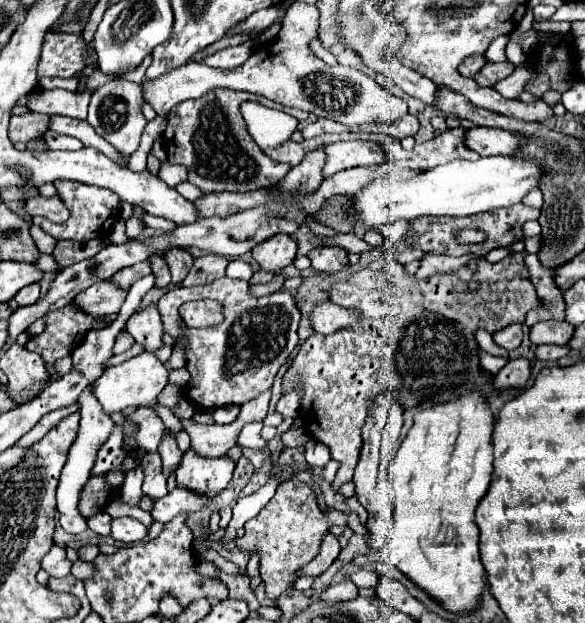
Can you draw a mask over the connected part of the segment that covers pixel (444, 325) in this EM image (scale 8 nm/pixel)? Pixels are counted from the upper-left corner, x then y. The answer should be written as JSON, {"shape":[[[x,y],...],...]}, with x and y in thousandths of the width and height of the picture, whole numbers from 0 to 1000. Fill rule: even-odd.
{"shape":[[[896,406],[868,409],[851,422],[834,422],[831,416],[807,419],[793,425],[783,438],[745,441],[728,451],[715,451],[697,441],[691,425],[684,425],[674,413],[656,409],[646,419],[632,422],[626,432],[605,438],[595,451],[578,451],[564,461],[568,486],[585,493],[605,493],[622,509],[612,522],[574,531],[568,538],[533,538],[513,557],[503,573],[492,599],[485,602],[485,631],[503,618],[520,618],[516,660],[513,669],[520,676],[523,692],[564,717],[568,737],[581,740],[581,753],[574,769],[568,772],[571,791],[595,772],[602,772],[605,750],[612,746],[612,730],[619,721],[619,685],[629,666],[632,640],[643,640],[653,628],[674,628],[674,637],[687,650],[691,660],[715,653],[718,647],[735,647],[749,640],[762,628],[800,628],[810,621],[817,605],[838,605],[834,596],[821,586],[821,554],[810,541],[817,528],[831,528],[834,535],[848,535],[875,518],[896,518],[899,502],[930,490],[923,477],[916,477],[916,464],[903,448],[903,435],[896,425]],[[732,506],[749,506],[756,512],[735,512]]]}

